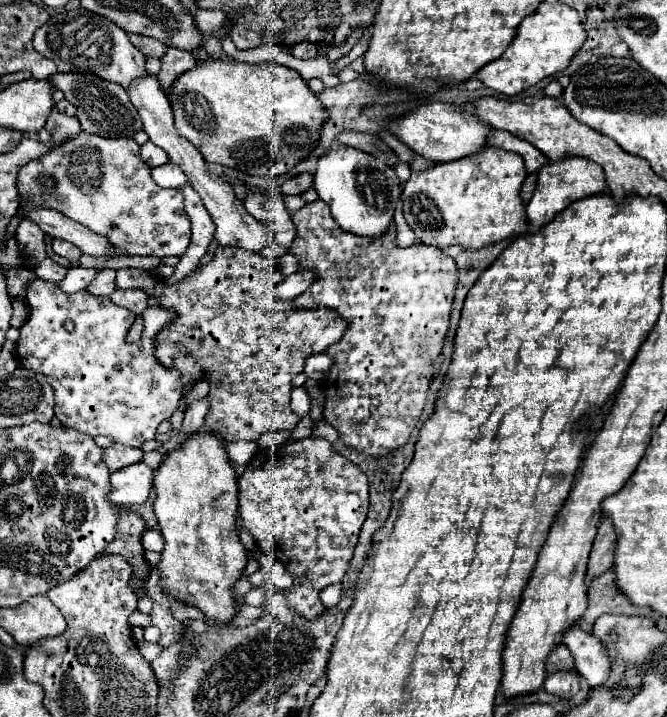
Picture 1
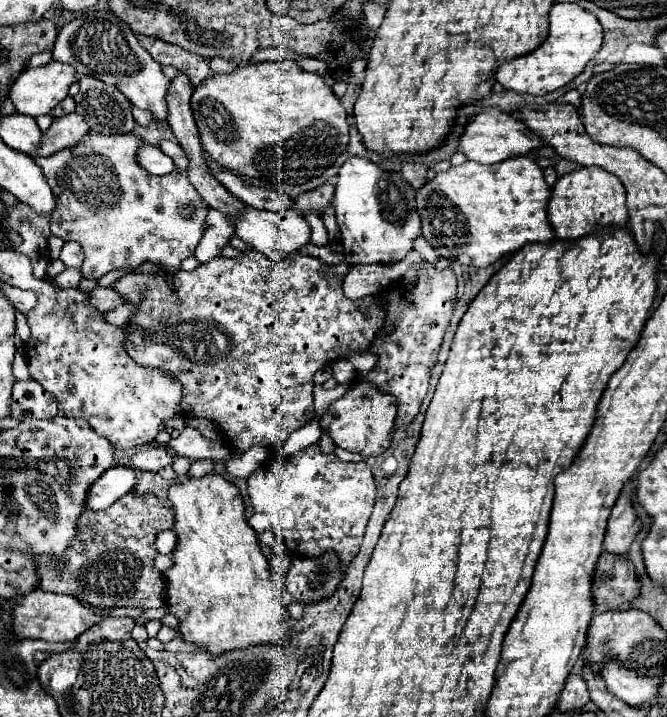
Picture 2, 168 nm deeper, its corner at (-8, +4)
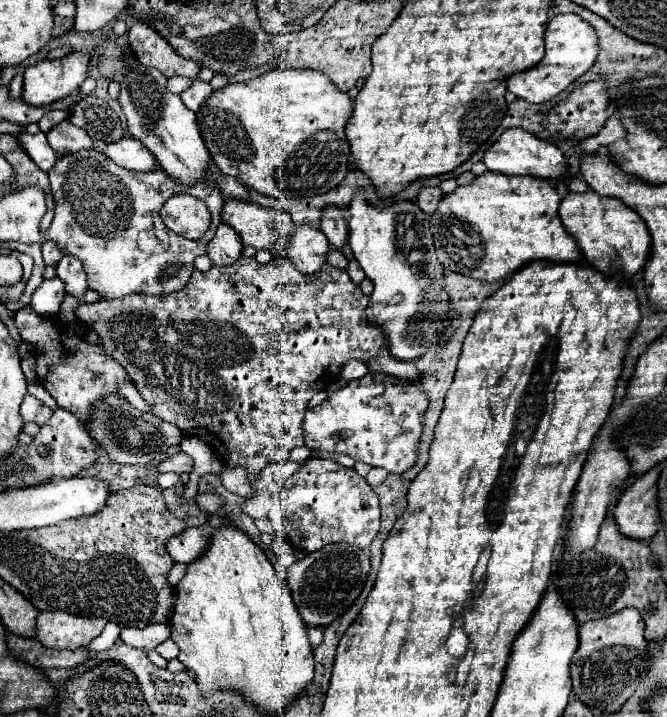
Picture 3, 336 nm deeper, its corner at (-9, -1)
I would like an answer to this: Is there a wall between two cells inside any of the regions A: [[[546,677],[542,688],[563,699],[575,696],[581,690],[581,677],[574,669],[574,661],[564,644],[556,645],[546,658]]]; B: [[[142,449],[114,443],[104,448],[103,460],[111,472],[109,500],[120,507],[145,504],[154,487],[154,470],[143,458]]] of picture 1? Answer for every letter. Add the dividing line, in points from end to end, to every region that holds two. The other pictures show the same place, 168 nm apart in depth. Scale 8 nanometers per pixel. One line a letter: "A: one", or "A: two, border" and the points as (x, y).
A: two, border (573, 669), (559, 669), (546, 675)
B: two, border (141, 461), (135, 461), (111, 473)

